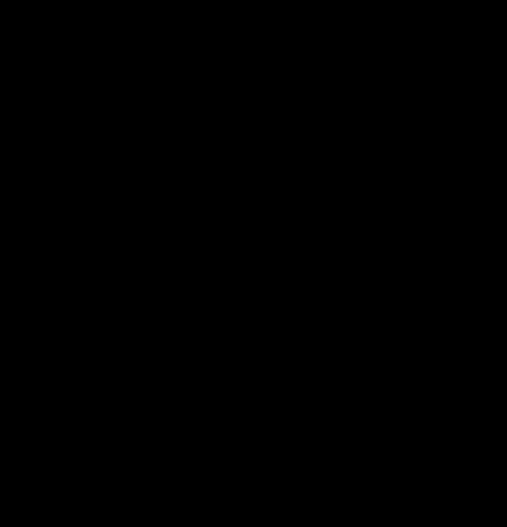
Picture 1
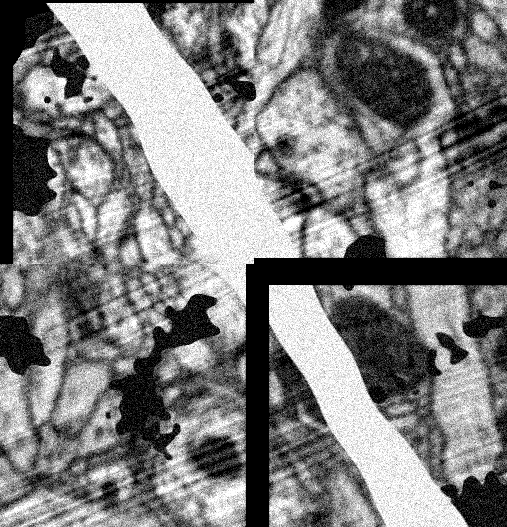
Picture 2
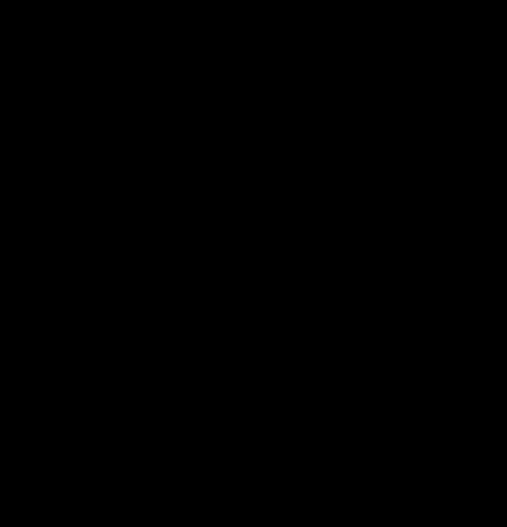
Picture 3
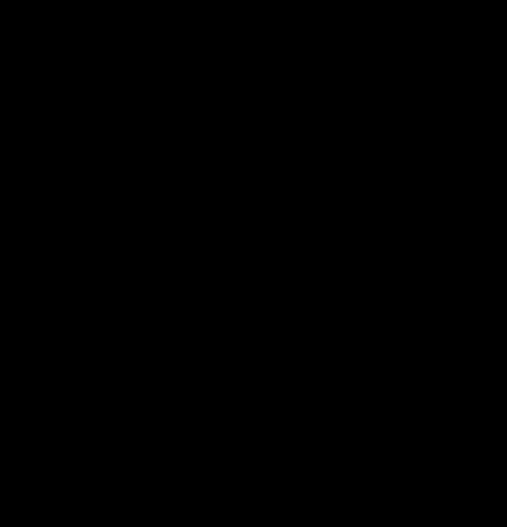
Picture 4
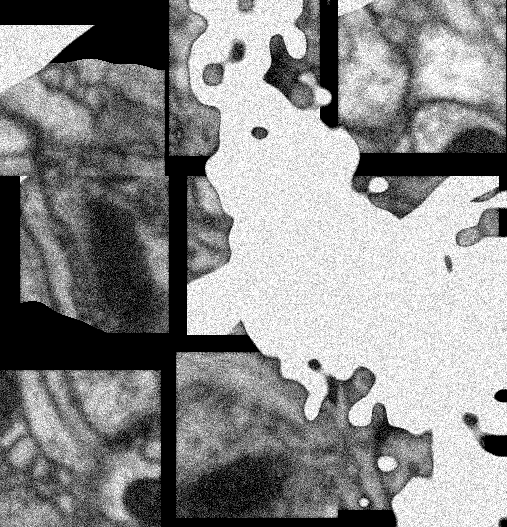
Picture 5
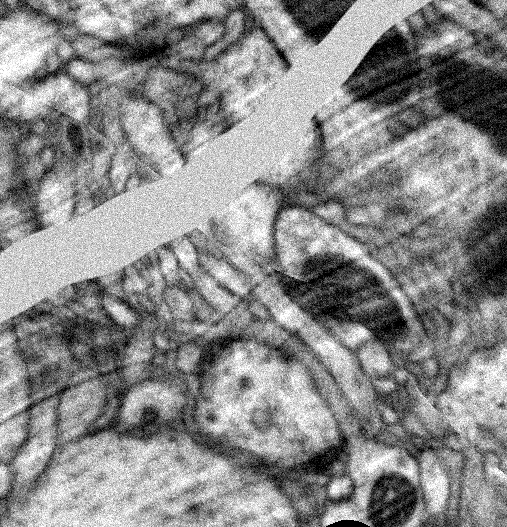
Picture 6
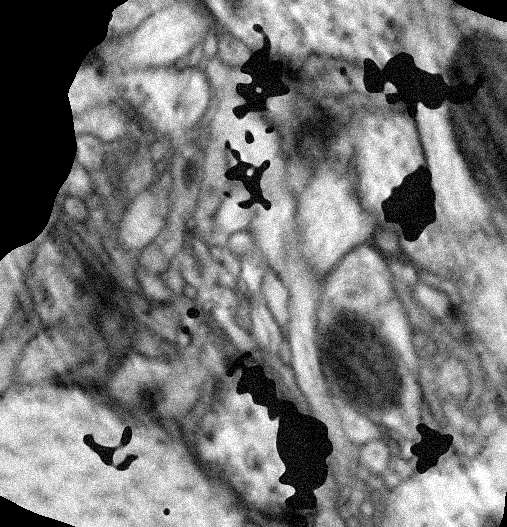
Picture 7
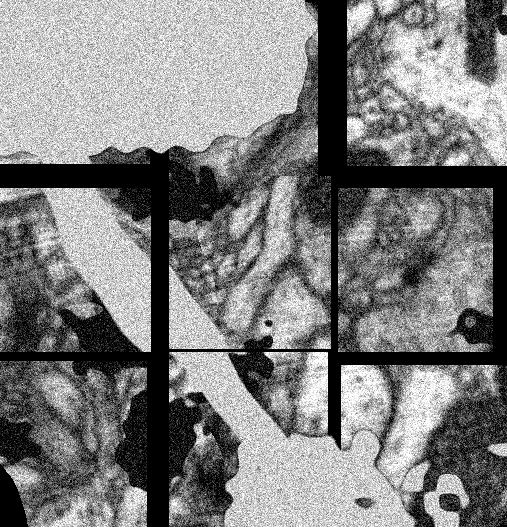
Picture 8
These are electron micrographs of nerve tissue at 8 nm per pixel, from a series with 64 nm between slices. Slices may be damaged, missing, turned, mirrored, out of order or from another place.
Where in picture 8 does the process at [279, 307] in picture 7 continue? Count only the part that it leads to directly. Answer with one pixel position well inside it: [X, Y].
[248, 251]

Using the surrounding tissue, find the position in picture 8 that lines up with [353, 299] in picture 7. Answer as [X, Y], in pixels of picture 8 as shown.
[322, 243]

